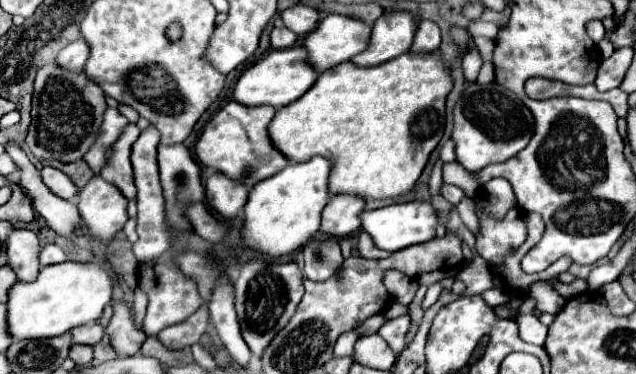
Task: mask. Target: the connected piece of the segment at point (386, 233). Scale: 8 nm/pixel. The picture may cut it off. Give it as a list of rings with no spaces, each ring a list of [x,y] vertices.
[[[409,201],[409,203],[393,203],[375,211],[361,213],[361,229],[367,231],[375,245],[385,251],[399,251],[409,245],[425,243],[435,237],[435,229],[439,225],[439,217],[435,207],[429,201]]]

